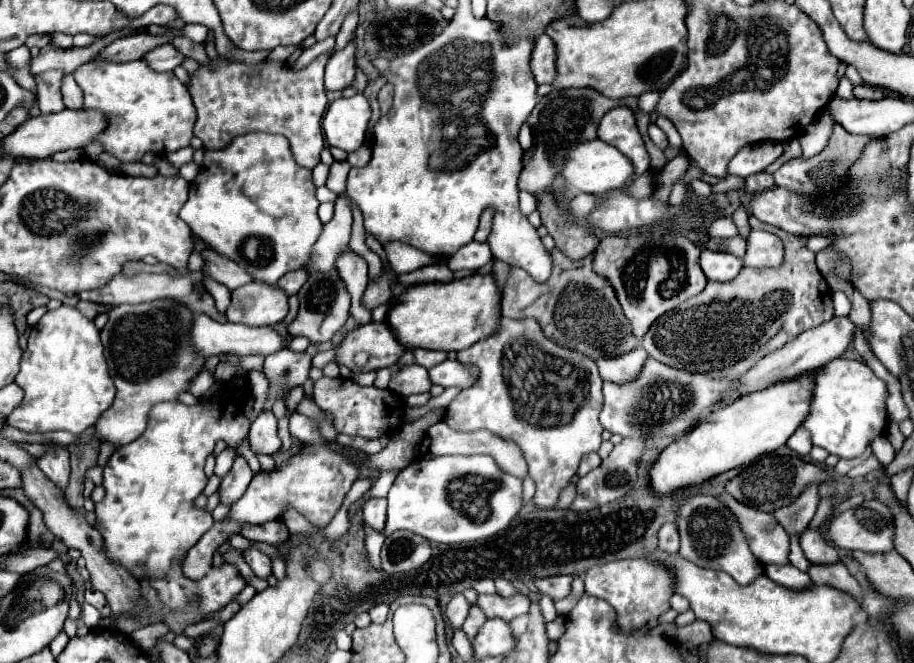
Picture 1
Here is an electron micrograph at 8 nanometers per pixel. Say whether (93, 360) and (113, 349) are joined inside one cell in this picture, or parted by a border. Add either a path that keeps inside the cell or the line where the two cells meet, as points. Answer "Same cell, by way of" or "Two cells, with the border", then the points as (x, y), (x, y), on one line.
Two cells, with the border (95, 426), (101, 414), (105, 413), (112, 406), (117, 393), (114, 381), (110, 377), (100, 331)

